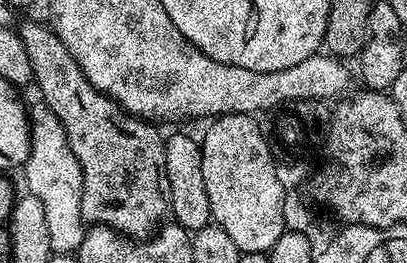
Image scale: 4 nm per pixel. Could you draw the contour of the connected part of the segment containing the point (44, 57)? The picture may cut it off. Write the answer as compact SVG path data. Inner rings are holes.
M24 24L18 28L22 46L26 46L26 55L30 58L32 79L35 87L40 87L39 99L58 118L64 127L70 150L78 158L82 170L82 214L85 225L105 224L137 242L148 239L157 231L158 225L169 215L168 198L162 187L164 179L164 141L165 137L155 123L132 116L116 101L96 89L82 74L78 62L66 50L66 46L51 27L40 24Z

